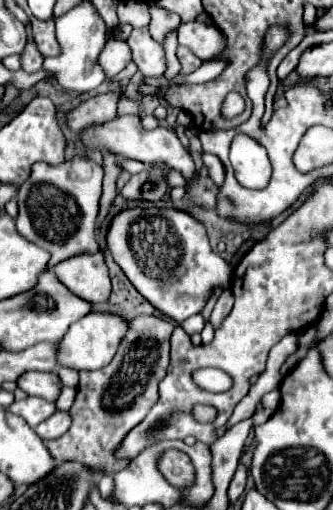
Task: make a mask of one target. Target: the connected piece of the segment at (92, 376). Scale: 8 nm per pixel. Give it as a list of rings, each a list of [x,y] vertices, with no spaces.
[[[139,315],[131,319],[129,331],[119,345],[113,361],[97,371],[81,371],[77,399],[71,407],[73,425],[59,439],[47,441],[47,449],[57,463],[79,461],[93,471],[117,473],[127,467],[125,461],[115,459],[115,449],[123,437],[149,413],[159,399],[157,385],[165,377],[169,365],[169,337],[175,329],[173,321]]]

